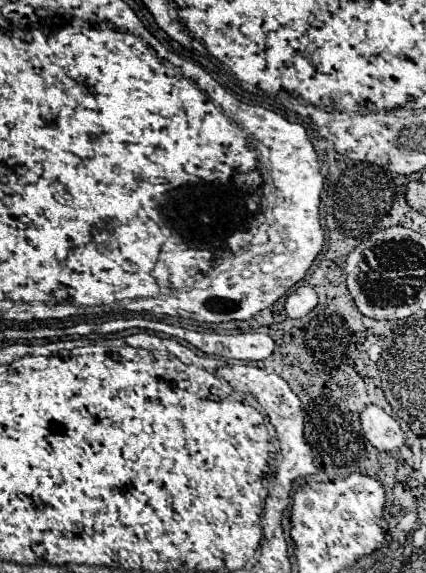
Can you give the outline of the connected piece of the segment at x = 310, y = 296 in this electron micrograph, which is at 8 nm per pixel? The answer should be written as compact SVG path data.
M299 285L287 295L285 311L291 319L305 317L309 311L313 311L317 305L317 293L309 285Z

